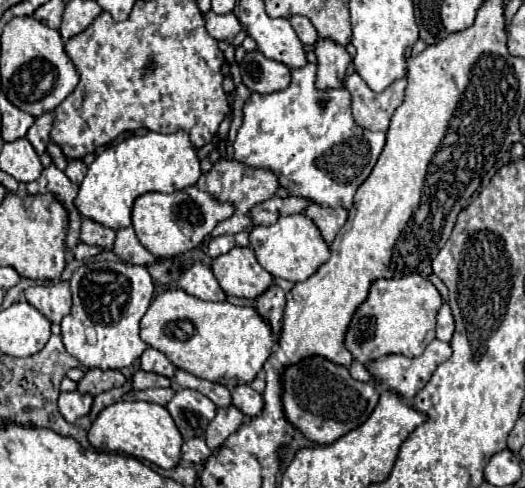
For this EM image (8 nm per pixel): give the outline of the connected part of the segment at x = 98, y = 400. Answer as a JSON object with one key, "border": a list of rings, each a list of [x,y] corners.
{"border":[[[127,380],[127,384],[123,384],[123,388],[113,388],[113,390],[107,390],[107,392],[103,392],[103,394],[95,396],[93,408],[91,408],[91,412],[89,412],[91,420],[93,420],[93,418],[103,410],[103,408],[107,408],[107,406],[119,402],[121,396],[123,396],[125,392],[129,392],[129,390],[131,390],[131,380]]]}

